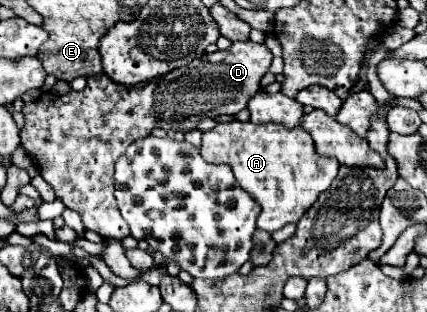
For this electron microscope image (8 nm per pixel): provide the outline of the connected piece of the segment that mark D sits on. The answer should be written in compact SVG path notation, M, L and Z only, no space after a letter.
M233 42L229 50L205 54L185 68L177 68L149 84L125 88L105 74L87 78L83 92L59 96L41 94L39 100L25 104L25 128L21 132L23 148L35 158L39 174L51 184L63 204L81 214L83 226L101 238L121 240L129 236L117 200L115 200L115 160L125 148L145 138L153 128L191 132L205 116L237 114L261 88L261 78L271 66L271 52L265 44Z

